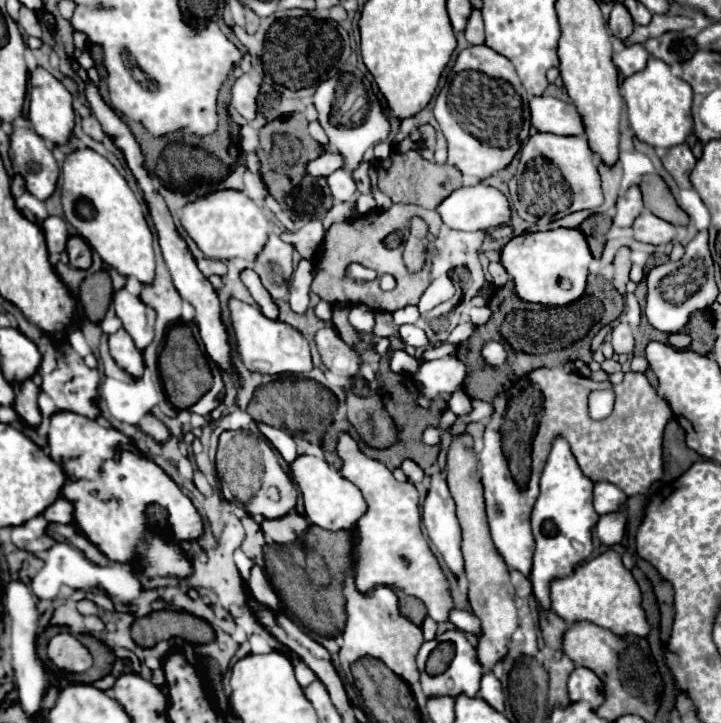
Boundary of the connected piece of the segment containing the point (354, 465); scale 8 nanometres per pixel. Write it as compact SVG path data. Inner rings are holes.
M340 432L336 440L336 454L342 458L344 466L340 474L356 484L364 494L368 512L356 524L356 544L354 544L354 568L356 568L356 588L368 592L378 584L396 586L410 596L420 598L432 620L446 622L448 610L454 608L448 582L438 566L438 560L428 548L420 528L420 508L418 492L410 482L394 480L392 472L374 458L368 458L348 432ZM404 558L410 564L404 564Z

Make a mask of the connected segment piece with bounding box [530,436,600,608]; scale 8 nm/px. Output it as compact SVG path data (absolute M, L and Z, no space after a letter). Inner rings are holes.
M556 436L542 472L540 496L532 510L532 534L536 540L534 564L532 564L532 586L538 604L550 608L548 584L554 578L568 576L572 570L584 562L592 552L592 528L598 522L598 514L592 506L592 488L594 484L582 474L576 464L576 458L570 452L570 446L564 438Z

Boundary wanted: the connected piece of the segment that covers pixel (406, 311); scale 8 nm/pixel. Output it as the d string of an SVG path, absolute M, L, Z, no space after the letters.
M404 306L396 312L392 312L394 316L394 324L396 326L402 326L402 324L414 324L420 320L420 314L418 314L418 308L416 306Z

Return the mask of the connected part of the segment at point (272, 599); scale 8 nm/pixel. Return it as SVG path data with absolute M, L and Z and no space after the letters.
M254 566L252 572L250 572L250 580L248 580L248 590L250 594L258 600L258 602L264 602L264 606L268 606L270 610L280 610L280 600L276 596L276 592L272 590L272 586L268 584L266 576L264 576L264 570L260 566Z

